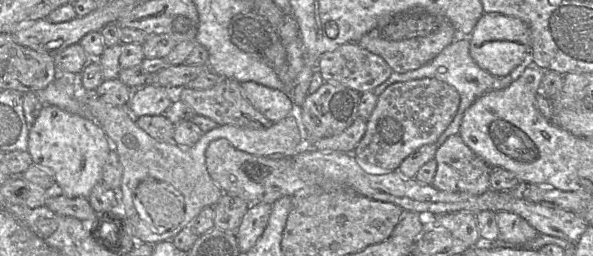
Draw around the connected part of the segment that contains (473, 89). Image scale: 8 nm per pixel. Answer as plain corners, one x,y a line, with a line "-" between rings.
457,36
457,38
449,46
444,48
432,61
428,62
427,64
416,70
408,71
405,73
392,72
390,77
384,83
374,88
372,92
376,96
379,96
388,86
394,83
408,82
424,78
436,79
438,81
446,83
449,86
453,87
460,96
460,105
458,111
451,124
436,142
438,147
443,145
450,136
459,135
464,114
476,100
494,89
505,89
509,87
513,82
513,78
511,76
497,78
486,72
485,70
481,69
470,55
470,43
468,37

